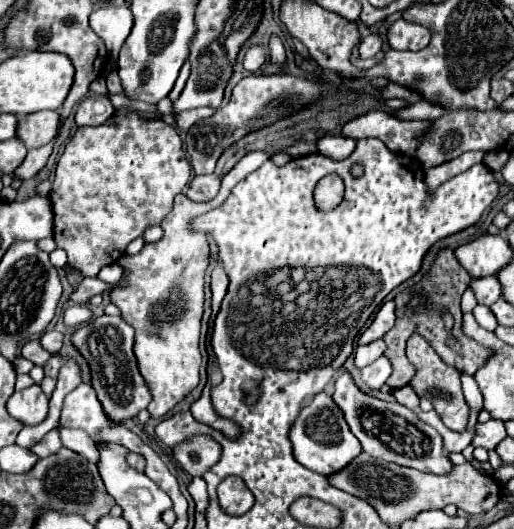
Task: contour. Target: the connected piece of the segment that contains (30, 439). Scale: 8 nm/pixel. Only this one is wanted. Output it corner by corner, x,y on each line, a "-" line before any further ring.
37,425
37,427
23,427
21,433
17,435
17,445
30,449
43,439
43,435
47,433
47,429
43,429
43,425

